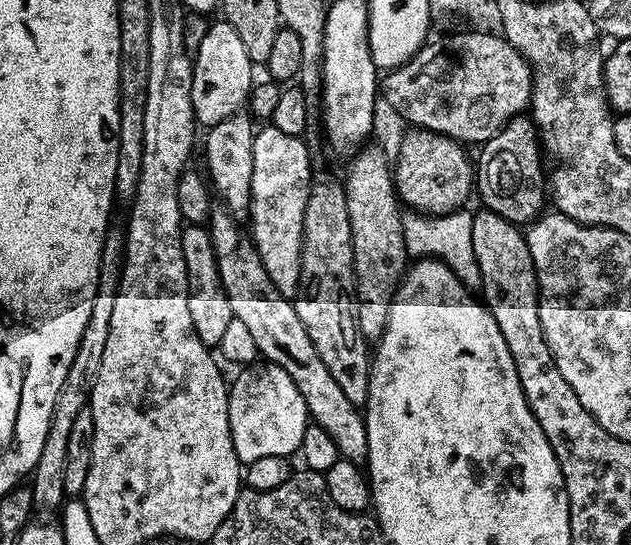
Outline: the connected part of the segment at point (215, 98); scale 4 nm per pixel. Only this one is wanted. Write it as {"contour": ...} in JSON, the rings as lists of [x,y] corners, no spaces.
{"contour":[[[225,22],[210,23],[209,32],[203,38],[192,62],[192,105],[194,106],[197,125],[211,126],[217,124],[245,107],[248,92],[254,83],[252,69],[254,69],[254,63],[248,57],[246,47],[243,46],[234,26]]]}

